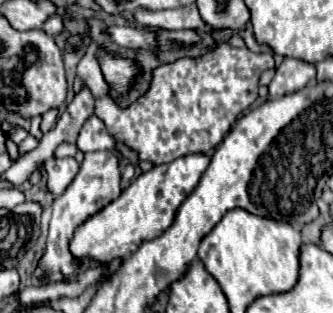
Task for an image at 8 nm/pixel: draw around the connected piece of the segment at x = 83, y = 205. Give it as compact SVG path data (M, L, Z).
M94 151L94 153L84 153L84 161L80 163L80 171L74 177L74 181L68 185L68 189L56 197L52 205L52 219L50 219L50 233L46 241L46 253L40 259L40 265L36 269L36 275L42 277L44 271L58 271L64 277L74 275L78 261L70 255L68 243L72 239L74 229L84 223L90 215L98 213L104 205L108 205L112 199L120 195L120 161L112 151Z

